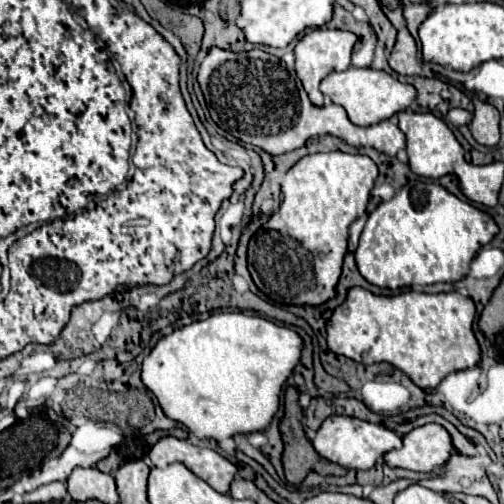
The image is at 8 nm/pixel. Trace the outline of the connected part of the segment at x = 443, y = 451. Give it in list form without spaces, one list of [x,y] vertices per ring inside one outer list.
[[[425,424],[403,438],[403,448],[387,452],[383,458],[391,468],[433,472],[435,468],[445,466],[453,452],[451,434],[439,424]]]

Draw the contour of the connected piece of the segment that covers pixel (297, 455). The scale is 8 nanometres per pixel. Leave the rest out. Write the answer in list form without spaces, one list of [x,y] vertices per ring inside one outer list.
[[[289,386],[285,390],[285,416],[279,424],[285,450],[283,450],[283,468],[285,468],[285,478],[291,484],[301,484],[305,476],[315,470],[319,474],[333,474],[333,476],[345,476],[347,468],[339,464],[331,464],[329,460],[323,460],[313,444],[307,440],[303,424],[303,410],[299,406],[299,392],[297,388]]]

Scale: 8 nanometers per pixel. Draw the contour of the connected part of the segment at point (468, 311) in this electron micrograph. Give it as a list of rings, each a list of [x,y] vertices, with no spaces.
[[[351,288],[347,300],[333,312],[327,326],[327,344],[335,354],[345,354],[361,364],[389,362],[403,370],[421,390],[433,392],[439,382],[459,370],[481,362],[481,348],[473,334],[475,304],[459,292],[375,296],[365,288]]]

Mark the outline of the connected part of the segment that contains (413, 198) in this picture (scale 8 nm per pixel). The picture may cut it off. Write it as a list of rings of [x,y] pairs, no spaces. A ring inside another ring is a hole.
[[[417,180],[415,184],[403,186],[391,200],[381,202],[371,214],[361,232],[359,246],[355,250],[355,260],[361,276],[379,288],[399,290],[399,288],[419,288],[437,282],[459,282],[467,276],[469,264],[475,254],[493,240],[499,232],[495,220],[475,208],[469,202],[459,200],[451,192],[447,192],[441,184],[431,180]]]

